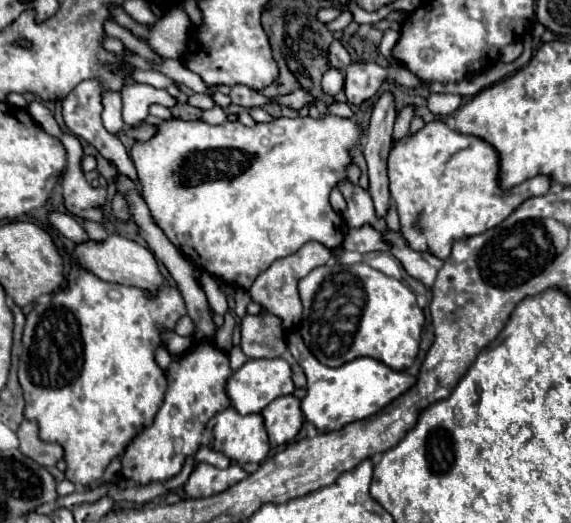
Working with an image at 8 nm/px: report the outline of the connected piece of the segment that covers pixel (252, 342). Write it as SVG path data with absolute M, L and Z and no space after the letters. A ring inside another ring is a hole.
M267 312L245 316L241 320L241 350L247 358L279 358L287 350L281 318Z

